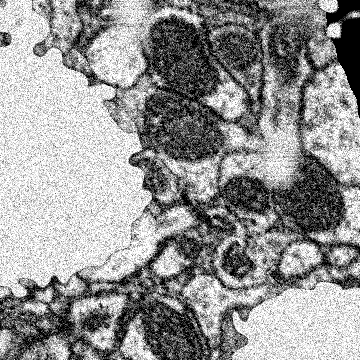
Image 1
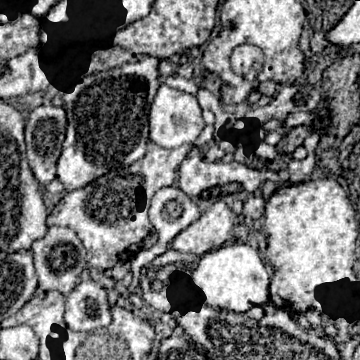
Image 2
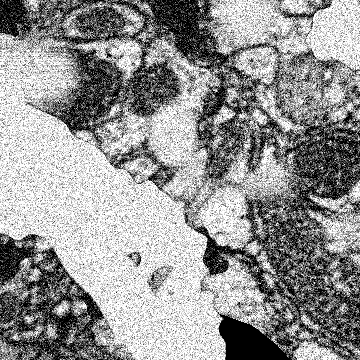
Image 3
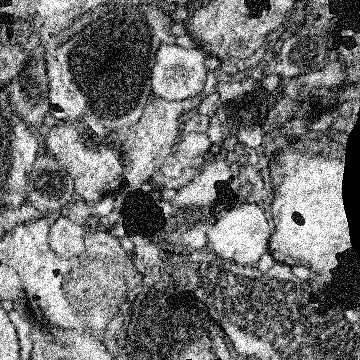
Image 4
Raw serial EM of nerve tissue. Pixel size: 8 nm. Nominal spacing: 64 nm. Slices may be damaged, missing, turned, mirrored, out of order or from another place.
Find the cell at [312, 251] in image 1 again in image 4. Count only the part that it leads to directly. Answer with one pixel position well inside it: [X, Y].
[4, 282]

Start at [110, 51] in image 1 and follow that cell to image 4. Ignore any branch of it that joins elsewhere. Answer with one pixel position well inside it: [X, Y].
[178, 73]

